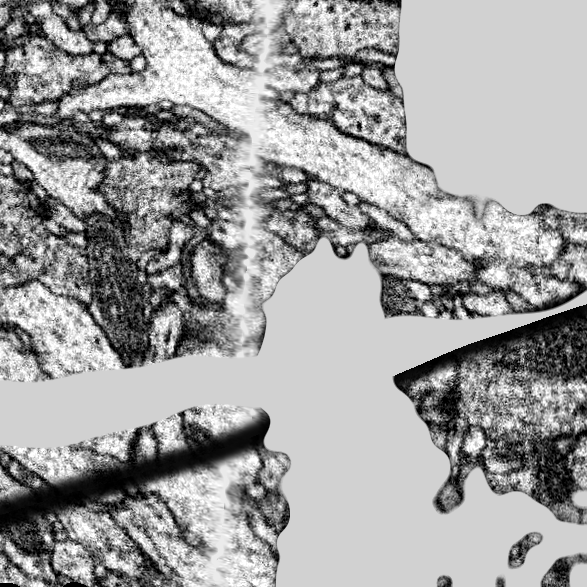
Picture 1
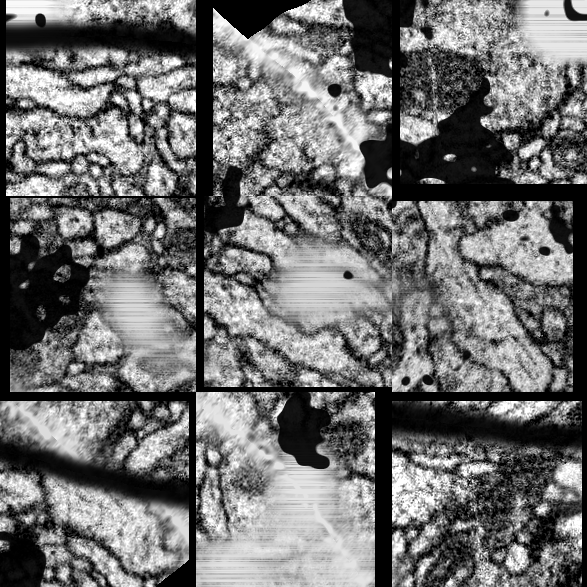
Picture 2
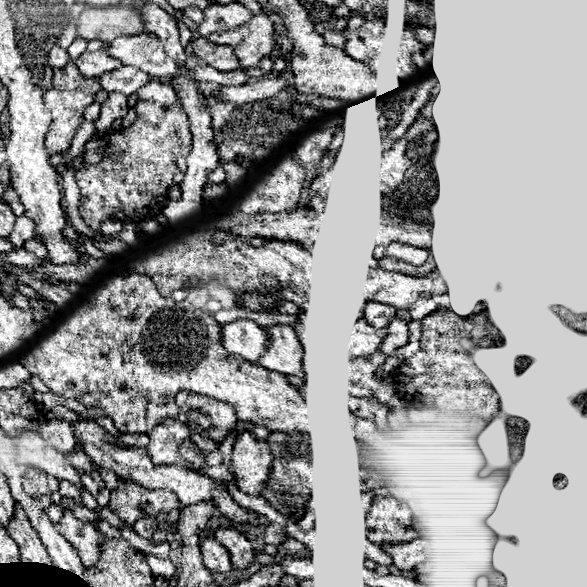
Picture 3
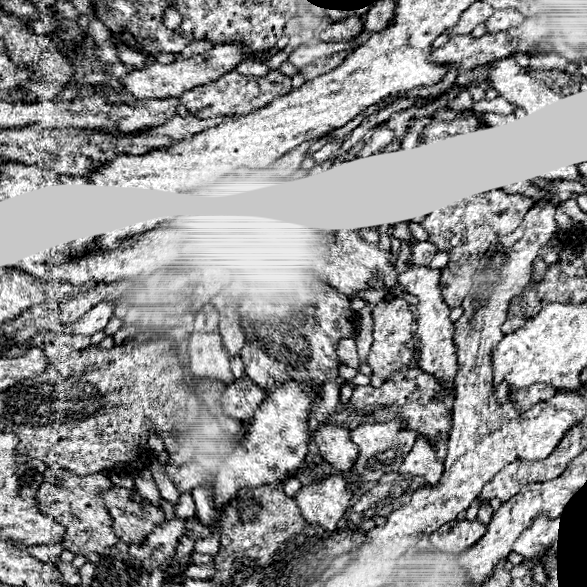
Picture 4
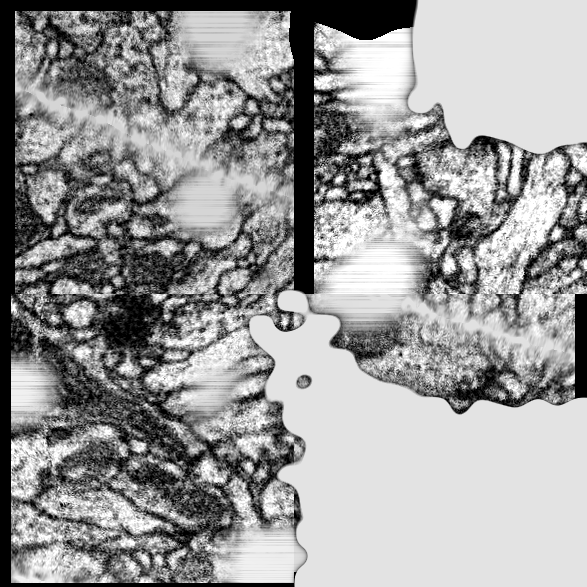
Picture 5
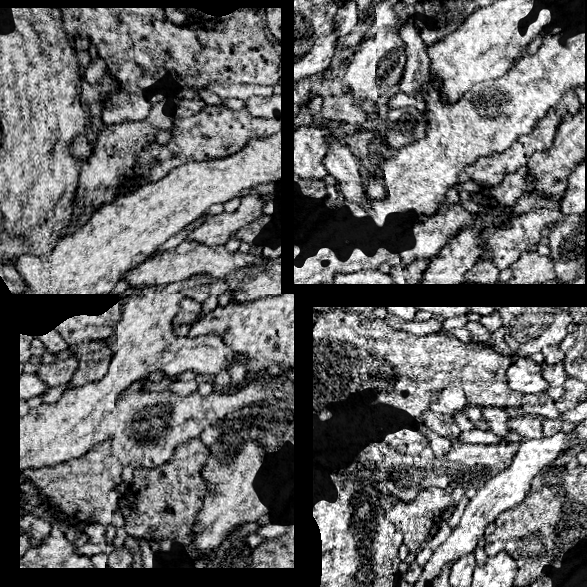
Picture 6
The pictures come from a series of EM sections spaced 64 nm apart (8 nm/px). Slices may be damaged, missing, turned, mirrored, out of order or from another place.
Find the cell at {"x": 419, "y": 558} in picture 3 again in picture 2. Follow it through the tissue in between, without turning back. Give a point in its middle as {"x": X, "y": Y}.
{"x": 337, "y": 67}

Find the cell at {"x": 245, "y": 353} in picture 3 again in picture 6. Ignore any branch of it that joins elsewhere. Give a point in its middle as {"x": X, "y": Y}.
{"x": 342, "y": 163}

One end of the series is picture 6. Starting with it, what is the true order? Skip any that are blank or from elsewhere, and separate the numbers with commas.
6, 1, 4, 2, 5, 3

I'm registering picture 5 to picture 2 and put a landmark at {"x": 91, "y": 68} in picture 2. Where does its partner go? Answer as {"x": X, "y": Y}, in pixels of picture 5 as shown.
{"x": 258, "y": 370}

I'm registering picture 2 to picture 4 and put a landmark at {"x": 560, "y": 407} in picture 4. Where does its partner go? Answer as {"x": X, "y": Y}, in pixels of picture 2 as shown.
{"x": 353, "y": 373}

